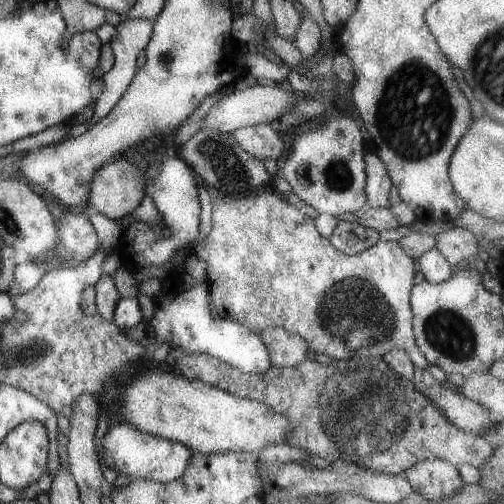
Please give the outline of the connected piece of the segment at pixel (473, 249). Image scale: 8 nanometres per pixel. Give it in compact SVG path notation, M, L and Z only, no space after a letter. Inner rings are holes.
M455 226L451 230L438 234L435 239L437 249L442 256L457 269L471 263L476 258L478 250L482 250L476 235L462 227Z

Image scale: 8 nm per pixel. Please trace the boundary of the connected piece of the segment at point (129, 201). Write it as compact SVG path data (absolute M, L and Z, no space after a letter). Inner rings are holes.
M123 155L96 171L91 182L89 204L96 212L117 221L131 215L144 195L145 184L137 166Z

